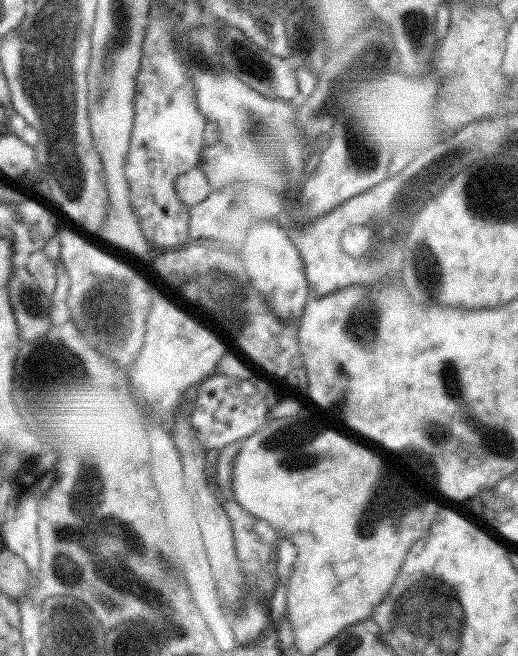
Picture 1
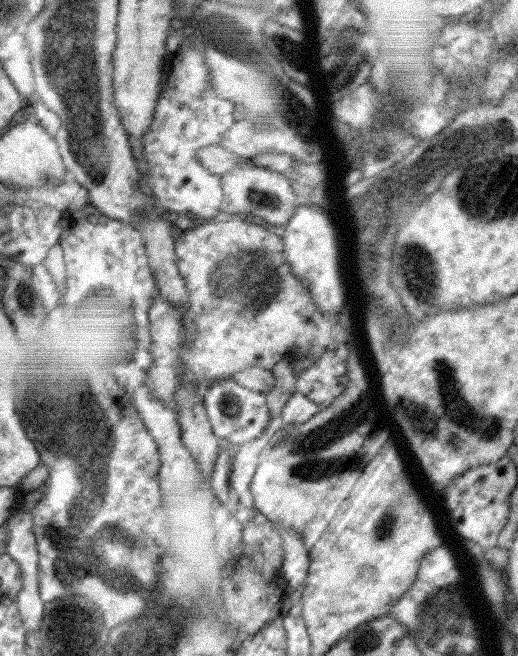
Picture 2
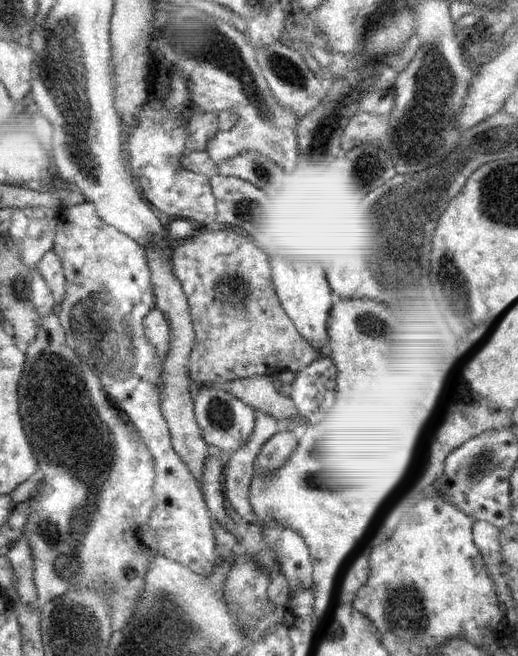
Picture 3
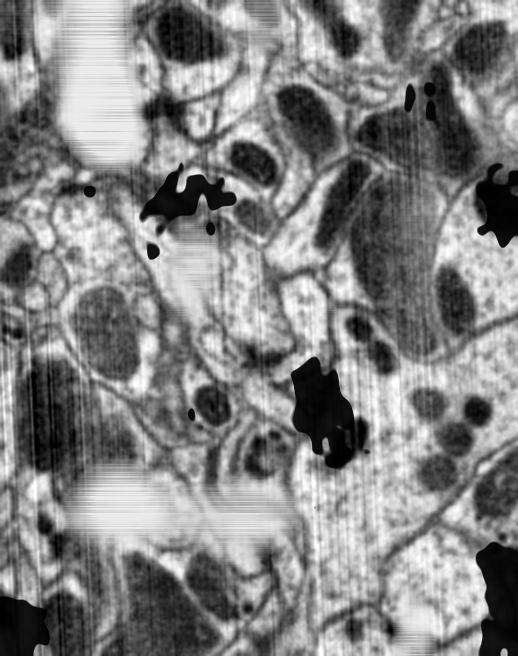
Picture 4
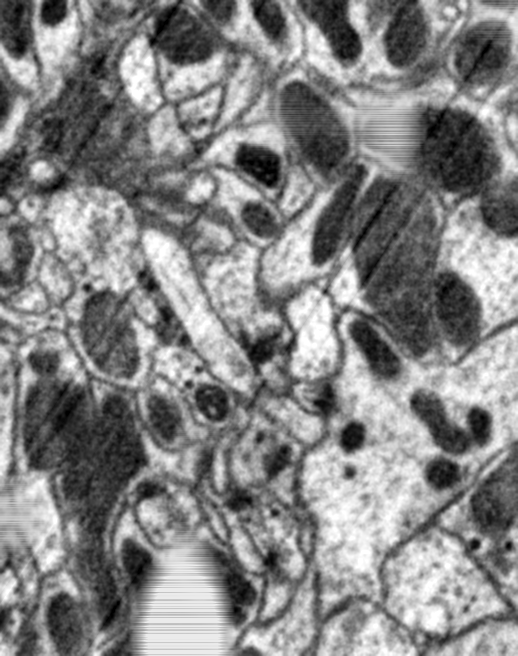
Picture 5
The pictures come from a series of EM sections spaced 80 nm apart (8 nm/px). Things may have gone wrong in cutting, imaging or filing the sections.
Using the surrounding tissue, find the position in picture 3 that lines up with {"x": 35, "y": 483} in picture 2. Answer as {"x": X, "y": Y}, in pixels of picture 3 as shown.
{"x": 35, "y": 489}

